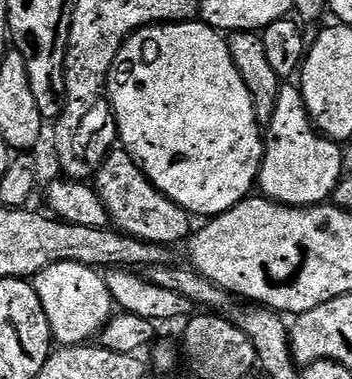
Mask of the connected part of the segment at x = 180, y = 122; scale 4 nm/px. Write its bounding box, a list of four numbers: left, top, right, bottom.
[106,21,264,217]

